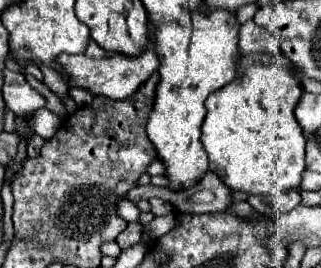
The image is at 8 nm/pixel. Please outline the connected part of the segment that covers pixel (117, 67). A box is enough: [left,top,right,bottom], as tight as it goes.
[57,28,159,100]

